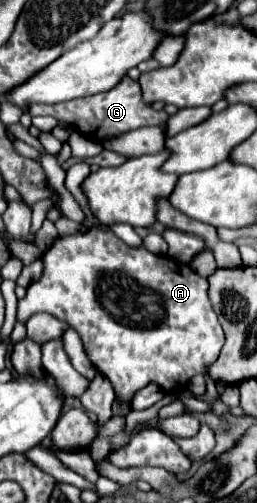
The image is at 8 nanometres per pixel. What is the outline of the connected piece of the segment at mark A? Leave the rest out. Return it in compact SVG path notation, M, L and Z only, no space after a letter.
M88 229L84 235L64 235L64 237L58 237L54 243L52 243L52 249L48 249L44 255L42 255L42 261L44 261L44 273L42 277L32 283L26 291L26 297L22 301L18 301L18 321L20 323L26 323L28 317L36 315L36 313L50 313L54 315L56 319L64 321L68 327L72 327L82 343L84 343L84 351L88 355L88 359L92 361L92 365L104 373L104 377L110 379L114 391L116 391L116 399L124 401L124 403L130 403L134 393L142 387L146 387L148 383L156 383L160 385L164 391L180 391L188 385L188 381L202 373L208 365L212 365L224 345L224 331L218 323L218 317L210 305L210 299L208 299L208 281L204 277L200 277L196 271L192 271L188 265L178 265L178 261L170 259L170 257L164 257L164 255L154 255L150 253L148 249L144 247L130 247L126 245L122 239L118 239L112 231L108 233L102 233L98 229Z

